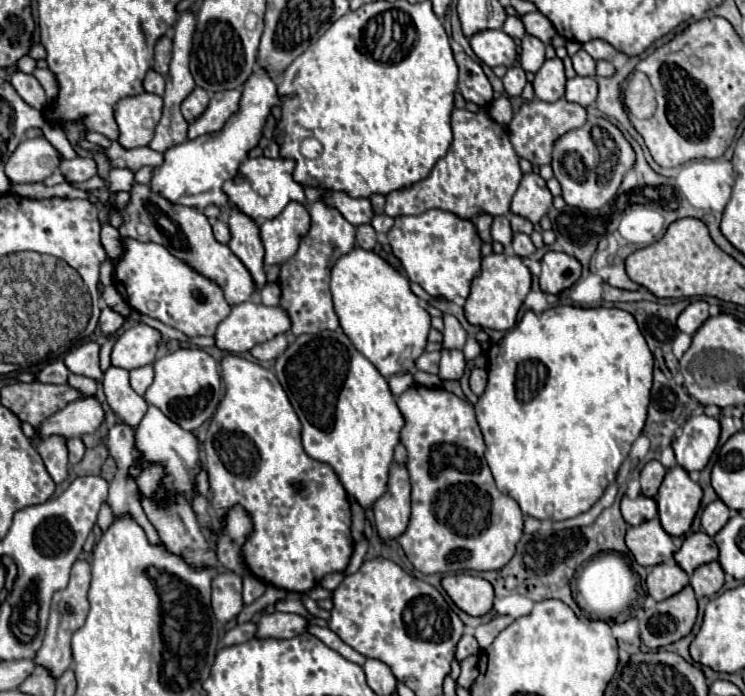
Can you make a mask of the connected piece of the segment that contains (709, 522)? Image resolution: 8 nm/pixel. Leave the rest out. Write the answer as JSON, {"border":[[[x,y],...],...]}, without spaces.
{"border":[[[715,500],[703,508],[701,526],[709,536],[715,536],[727,524],[727,520],[729,520],[729,508],[721,500]]]}

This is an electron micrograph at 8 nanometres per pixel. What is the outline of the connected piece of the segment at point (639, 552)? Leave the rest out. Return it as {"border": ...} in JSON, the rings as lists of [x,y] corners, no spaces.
{"border":[[[659,518],[647,520],[627,530],[627,548],[641,566],[657,566],[673,558],[675,540],[663,530]]]}

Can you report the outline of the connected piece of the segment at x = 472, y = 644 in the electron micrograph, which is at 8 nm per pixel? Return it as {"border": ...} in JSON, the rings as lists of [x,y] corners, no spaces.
{"border":[[[463,634],[459,644],[457,644],[457,652],[455,652],[455,658],[461,662],[463,658],[471,656],[471,654],[479,654],[479,646],[477,646],[477,640],[473,634]]]}

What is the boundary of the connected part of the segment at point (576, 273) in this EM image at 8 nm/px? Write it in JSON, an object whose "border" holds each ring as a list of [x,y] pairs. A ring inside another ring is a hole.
{"border":[[[547,252],[541,260],[539,284],[545,294],[561,294],[581,276],[581,264],[563,252]]]}

